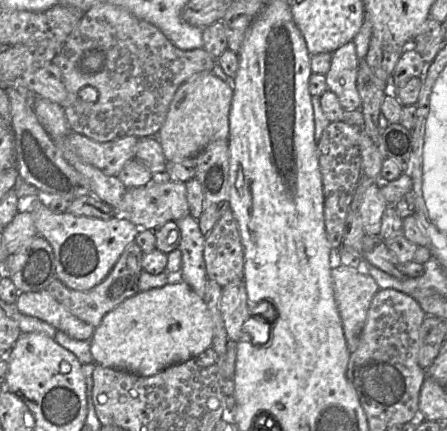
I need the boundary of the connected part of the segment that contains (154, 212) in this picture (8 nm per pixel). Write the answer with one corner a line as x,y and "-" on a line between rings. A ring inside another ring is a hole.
152,179
145,186
127,189
116,207
116,217
125,218
140,229
155,230
168,221
177,221
187,215
190,215
190,211
184,182
153,182

